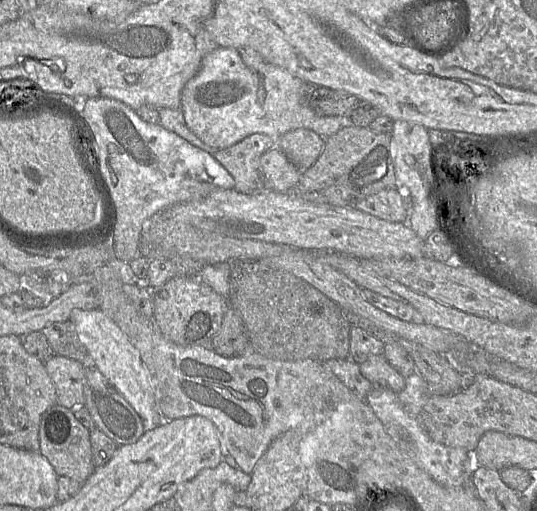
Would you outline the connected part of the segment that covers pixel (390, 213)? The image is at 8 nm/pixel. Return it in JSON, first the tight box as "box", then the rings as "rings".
{"box":[356,189,406,223],"rings":[[[384,189],[369,195],[356,204],[356,209],[393,223],[403,223],[406,210],[396,189]]]}

